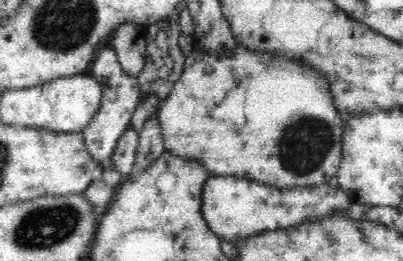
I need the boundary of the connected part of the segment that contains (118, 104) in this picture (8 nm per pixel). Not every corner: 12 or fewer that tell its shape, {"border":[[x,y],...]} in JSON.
{"border":[[116,51],[92,66],[102,105],[83,129],[89,154],[113,170],[117,140],[144,96]]}

